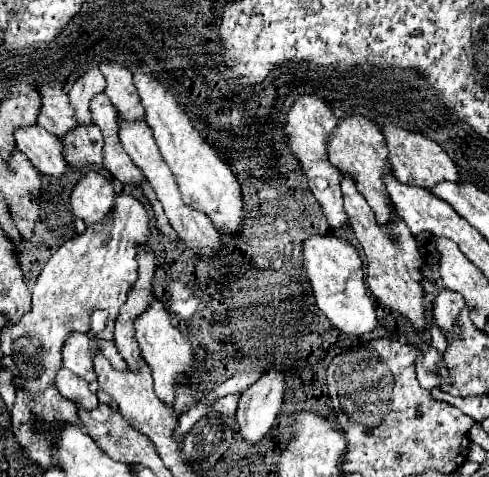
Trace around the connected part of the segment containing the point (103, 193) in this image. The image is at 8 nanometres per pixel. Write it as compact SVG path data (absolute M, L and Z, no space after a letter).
M90 172L82 176L72 190L72 210L86 222L86 226L104 222L114 210L114 196L112 182L100 172Z

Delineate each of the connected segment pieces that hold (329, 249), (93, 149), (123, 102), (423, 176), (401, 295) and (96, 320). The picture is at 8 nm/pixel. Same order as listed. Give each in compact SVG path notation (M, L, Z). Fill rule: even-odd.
M332 234L312 236L304 242L304 268L312 282L314 298L318 300L320 310L328 316L334 328L350 336L364 336L378 326L376 306L364 282L362 260L348 240Z
M78 126L76 130L66 134L68 138L60 138L64 144L66 162L74 168L104 168L102 148L104 138L98 126Z
M102 62L100 72L108 82L104 94L112 100L118 114L124 120L132 120L132 122L144 120L144 108L140 106L140 96L136 94L132 72L126 70L120 62Z
M384 126L382 128L384 136L386 136L386 144L388 144L388 160L394 168L394 176L398 178L398 182L402 184L410 184L410 186L420 186L426 190L432 190L436 184L440 182L460 182L458 176L458 168L456 164L448 158L448 154L430 138L418 134L418 132L408 132L402 130L398 126Z
M342 174L342 194L344 194L344 210L350 218L350 228L354 230L360 246L364 248L368 260L368 286L376 300L396 312L398 316L406 318L414 330L420 334L428 328L426 320L426 306L424 306L424 288L422 288L422 254L418 250L418 242L408 230L408 226L400 220L400 216L392 216L392 222L386 226L378 226L372 208L364 200L364 196L356 190L352 176Z
M96 310L96 312L92 314L92 330L88 332L90 338L96 338L96 334L106 328L106 318L108 318L108 314L104 314L104 312L100 312L100 310Z

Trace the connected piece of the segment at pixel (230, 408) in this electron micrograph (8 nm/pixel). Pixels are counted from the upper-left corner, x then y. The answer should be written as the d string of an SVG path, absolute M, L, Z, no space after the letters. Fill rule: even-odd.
M240 392L238 394L230 394L222 400L218 400L214 404L214 410L222 416L228 416L228 418L234 418L236 416L236 406L238 406L238 400L240 400Z

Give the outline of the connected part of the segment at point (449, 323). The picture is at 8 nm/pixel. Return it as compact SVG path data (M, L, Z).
M450 290L438 294L434 306L434 318L444 336L448 336L452 332L452 326L458 324L462 308L464 308L464 300L460 298L460 294L454 294Z

